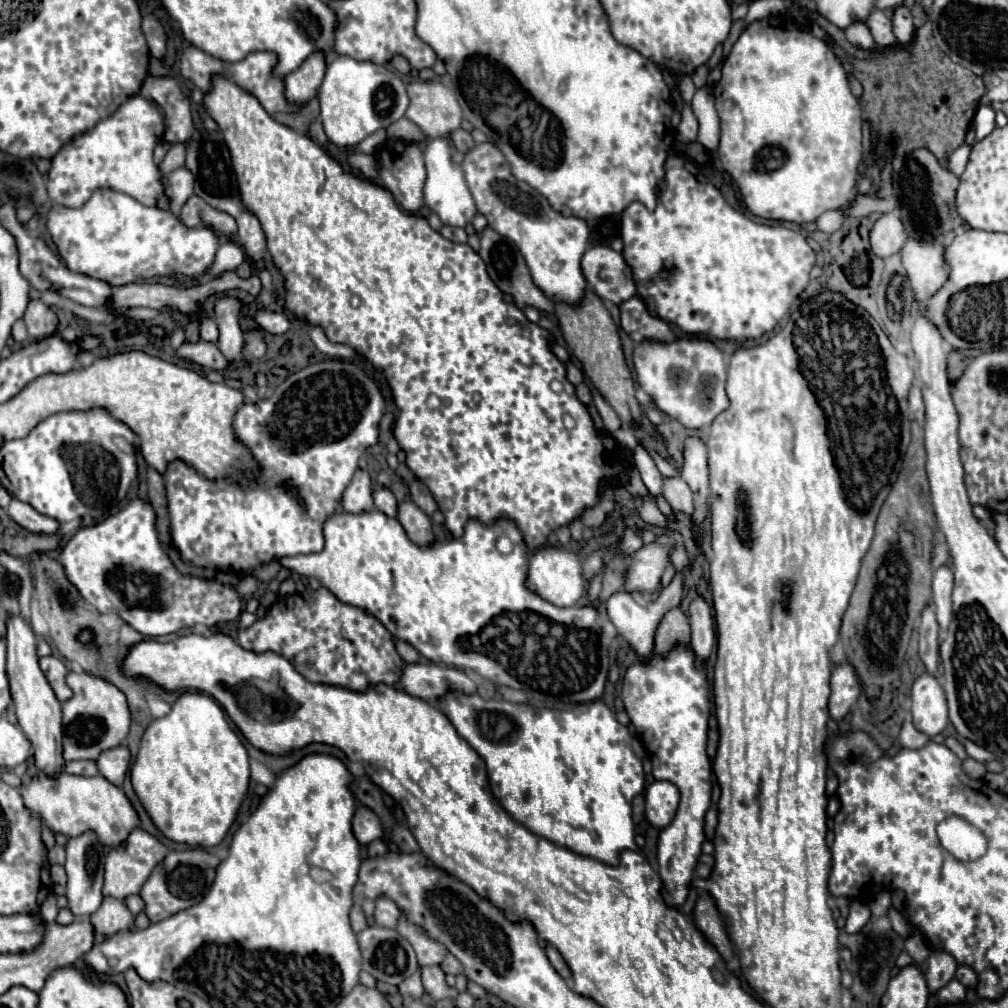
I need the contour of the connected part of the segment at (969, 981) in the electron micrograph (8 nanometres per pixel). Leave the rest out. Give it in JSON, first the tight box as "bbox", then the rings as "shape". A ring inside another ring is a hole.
{"bbox":[955,965,977,989],"shape":[[[959,965],[959,967],[957,967],[955,977],[957,977],[965,987],[969,987],[969,989],[975,989],[975,987],[977,987],[977,973],[975,973],[973,969],[965,967],[965,965]]]}

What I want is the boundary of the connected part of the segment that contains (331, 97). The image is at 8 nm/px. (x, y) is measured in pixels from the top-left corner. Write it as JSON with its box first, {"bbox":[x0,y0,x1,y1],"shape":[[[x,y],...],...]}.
{"bbox":[319,55,409,147],"shape":[[[345,55],[335,57],[327,65],[327,73],[319,89],[319,101],[321,123],[325,127],[327,137],[337,147],[355,145],[375,133],[379,127],[389,127],[391,123],[399,121],[409,107],[405,83],[395,71],[369,61],[361,63]]]}

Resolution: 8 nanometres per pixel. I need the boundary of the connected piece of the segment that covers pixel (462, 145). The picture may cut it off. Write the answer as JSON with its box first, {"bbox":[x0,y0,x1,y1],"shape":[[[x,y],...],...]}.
{"bbox":[451,129,475,153],"shape":[[[455,129],[455,131],[451,133],[451,141],[453,141],[453,145],[455,145],[459,151],[463,151],[463,153],[467,153],[469,149],[475,147],[475,141],[471,139],[471,135],[469,135],[465,129]]]}

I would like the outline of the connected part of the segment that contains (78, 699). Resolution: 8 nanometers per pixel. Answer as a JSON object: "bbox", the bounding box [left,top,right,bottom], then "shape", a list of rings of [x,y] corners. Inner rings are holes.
{"bbox":[63,671,131,761],"shape":[[[85,671],[67,673],[67,685],[73,689],[73,697],[63,703],[63,755],[67,761],[95,761],[101,751],[121,745],[127,737],[131,725],[127,697],[113,683]]]}

